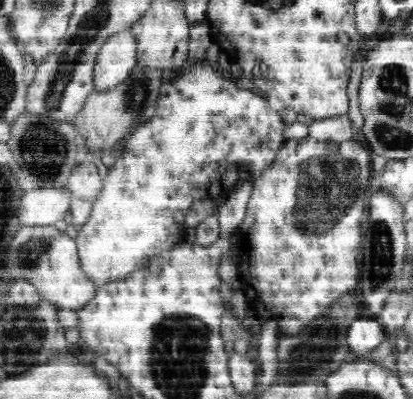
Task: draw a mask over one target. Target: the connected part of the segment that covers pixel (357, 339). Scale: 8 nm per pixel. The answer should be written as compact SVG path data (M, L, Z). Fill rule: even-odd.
M362 317L356 319L348 329L348 343L354 353L368 353L386 339L384 329L378 321Z

